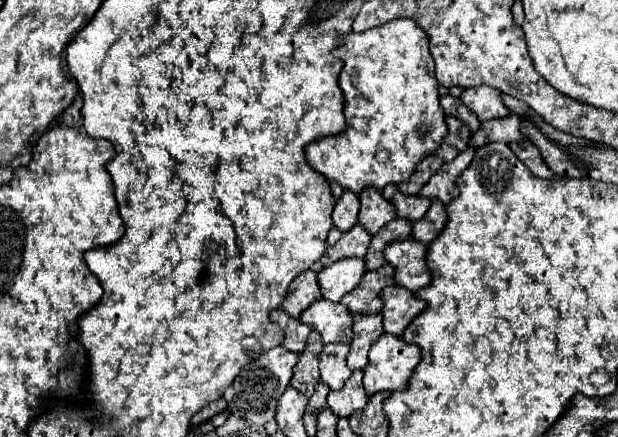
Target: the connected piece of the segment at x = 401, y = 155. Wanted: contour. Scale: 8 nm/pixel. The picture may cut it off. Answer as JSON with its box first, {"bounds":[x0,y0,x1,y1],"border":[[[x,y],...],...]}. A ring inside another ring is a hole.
{"bounds":[306,18,448,194],"border":[[[398,18],[398,22],[386,26],[342,36],[342,46],[334,54],[344,60],[340,88],[346,98],[348,126],[338,136],[312,142],[306,148],[308,164],[328,182],[336,182],[354,194],[368,186],[384,188],[386,184],[406,182],[418,162],[432,154],[448,132],[426,34],[408,18]]]}

